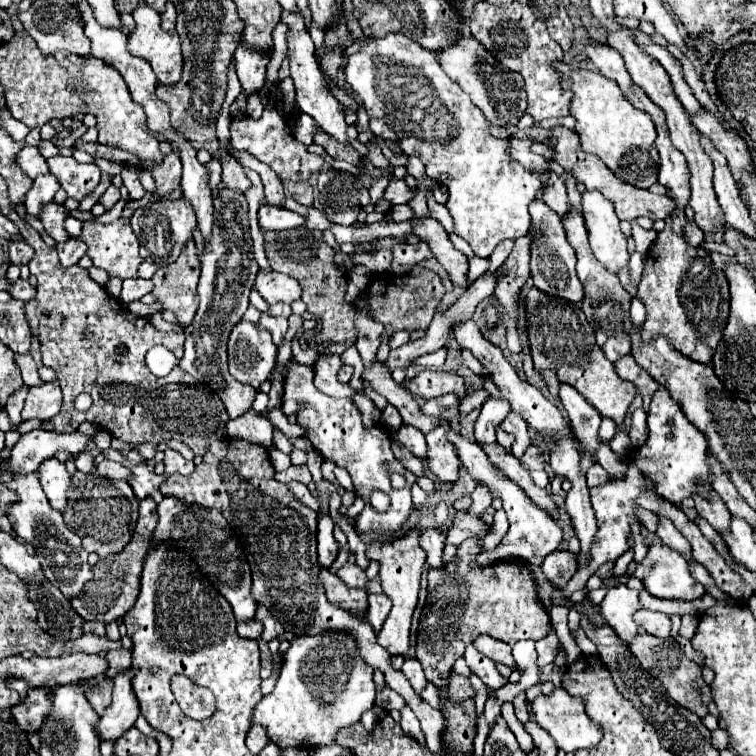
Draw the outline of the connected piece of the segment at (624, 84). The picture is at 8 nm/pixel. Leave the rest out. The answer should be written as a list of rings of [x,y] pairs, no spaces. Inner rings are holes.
[[[588,44],[588,46],[586,46],[586,54],[588,54],[588,58],[596,64],[596,68],[598,68],[604,76],[608,76],[610,80],[616,80],[616,82],[618,82],[622,94],[628,94],[628,92],[632,92],[634,88],[638,88],[638,86],[630,80],[630,74],[626,72],[626,64],[624,64],[622,56],[620,56],[614,48]]]

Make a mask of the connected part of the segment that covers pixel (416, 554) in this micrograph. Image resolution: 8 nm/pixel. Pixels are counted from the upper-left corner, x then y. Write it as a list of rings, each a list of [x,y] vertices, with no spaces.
[[[412,530],[408,536],[404,536],[400,540],[394,540],[392,544],[378,544],[378,542],[374,542],[366,550],[370,560],[378,560],[380,562],[382,590],[392,600],[392,610],[390,610],[382,630],[378,630],[378,634],[376,634],[378,644],[384,646],[392,656],[396,656],[396,654],[406,656],[406,652],[410,650],[410,622],[412,622],[412,614],[414,614],[416,602],[418,602],[422,566],[426,562],[426,552],[420,548],[418,538],[420,538],[420,532]]]

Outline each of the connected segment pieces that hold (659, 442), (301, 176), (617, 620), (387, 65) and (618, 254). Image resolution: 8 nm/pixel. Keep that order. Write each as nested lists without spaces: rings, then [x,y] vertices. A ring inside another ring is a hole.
[[[658,388],[658,392],[652,396],[650,402],[650,414],[648,414],[648,440],[644,446],[632,452],[628,458],[628,472],[624,478],[612,478],[610,482],[602,486],[590,488],[592,508],[596,512],[598,520],[598,532],[594,538],[594,544],[590,548],[590,560],[586,570],[580,570],[572,576],[572,580],[566,584],[566,592],[572,594],[576,590],[582,590],[586,580],[596,572],[600,564],[616,562],[618,556],[622,556],[630,544],[628,536],[632,530],[632,520],[636,520],[640,526],[644,526],[636,514],[640,506],[636,504],[636,498],[650,492],[658,498],[664,498],[672,504],[680,504],[684,498],[690,498],[694,494],[702,498],[712,496],[712,484],[710,484],[710,464],[708,464],[708,444],[700,430],[696,430],[678,404],[672,402],[666,388]]]
[[[264,108],[262,116],[258,120],[244,116],[244,118],[232,118],[230,120],[230,146],[234,150],[244,150],[264,164],[268,164],[280,180],[308,180],[314,172],[324,168],[324,158],[310,154],[308,146],[298,142],[288,126],[288,120],[284,114],[280,114],[276,108]]]
[[[624,584],[610,588],[600,604],[608,626],[614,628],[618,638],[622,638],[622,642],[626,644],[630,644],[630,640],[634,640],[634,636],[638,634],[638,626],[632,620],[632,614],[638,608],[642,608],[638,602],[638,590],[630,590]]]
[[[388,32],[382,38],[372,38],[358,54],[348,56],[344,74],[350,88],[364,102],[368,116],[382,118],[392,130],[400,130],[398,134],[402,134],[402,152],[408,154],[408,146],[414,146],[410,152],[422,160],[426,174],[448,188],[446,208],[454,220],[454,234],[464,238],[476,256],[488,258],[498,242],[516,240],[528,234],[532,224],[528,206],[534,198],[538,198],[542,182],[532,172],[524,170],[516,160],[512,160],[508,152],[510,140],[490,134],[490,122],[484,118],[482,110],[476,108],[470,96],[466,96],[466,92],[462,92],[458,84],[446,76],[434,52],[422,48],[402,32]]]
[[[586,190],[582,194],[582,206],[594,256],[610,272],[618,274],[628,264],[630,254],[626,250],[626,236],[618,226],[620,222],[612,202],[606,200],[598,190]]]

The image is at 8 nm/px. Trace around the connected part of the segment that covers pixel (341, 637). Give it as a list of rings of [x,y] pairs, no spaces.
[[[344,632],[302,636],[294,640],[284,654],[274,690],[254,706],[252,726],[264,726],[268,738],[280,748],[334,746],[336,734],[346,726],[358,724],[360,716],[372,708],[376,698],[372,672],[374,670],[358,656],[354,640]]]

